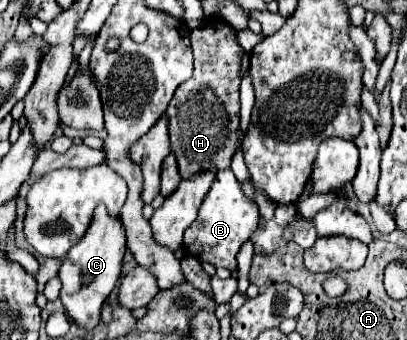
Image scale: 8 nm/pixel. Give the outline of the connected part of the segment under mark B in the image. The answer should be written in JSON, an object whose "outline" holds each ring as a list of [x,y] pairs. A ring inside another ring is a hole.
{"outline":[[[231,169],[217,173],[217,183],[211,187],[203,205],[199,209],[199,217],[189,225],[183,235],[185,249],[201,261],[209,261],[215,267],[225,267],[229,271],[237,269],[235,255],[239,247],[255,233],[259,219],[259,209],[255,203],[247,201],[241,191],[241,183],[235,179]]]}

